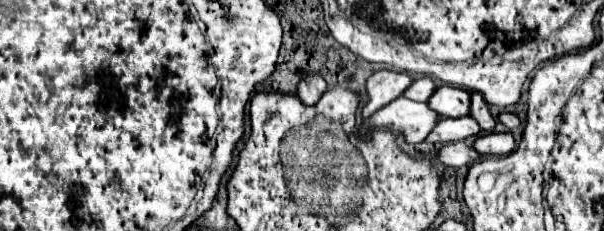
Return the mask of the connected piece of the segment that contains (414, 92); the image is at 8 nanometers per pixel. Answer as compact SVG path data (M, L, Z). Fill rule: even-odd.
M423 76L423 78L417 78L409 86L409 92L405 92L405 96L411 98L411 100L417 100L417 102L427 102L435 90L437 90L435 80L429 78L429 76Z

